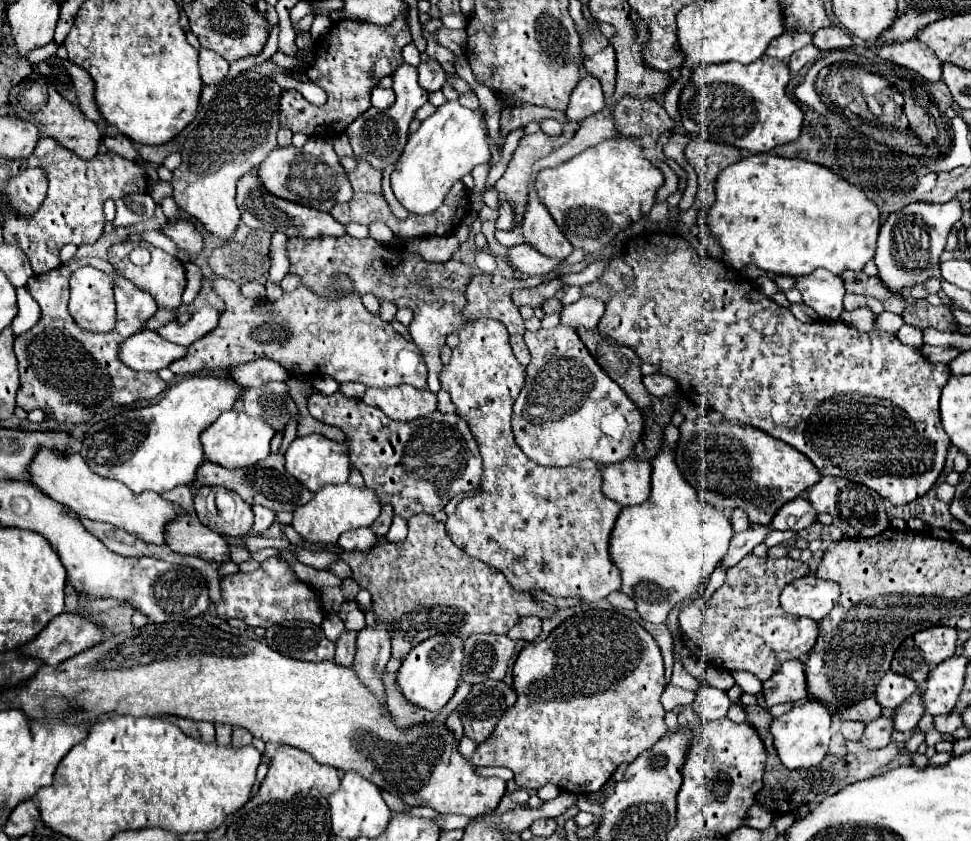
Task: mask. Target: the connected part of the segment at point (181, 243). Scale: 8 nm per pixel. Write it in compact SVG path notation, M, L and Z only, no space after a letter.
M180 220L180 222L176 222L176 224L172 224L172 222L168 222L164 228L162 228L162 232L168 236L168 238L172 238L176 244L178 244L178 248L182 248L182 250L188 250L188 252L192 252L192 254L200 254L202 250L204 250L204 238L202 238L202 234L196 230L196 226L192 224L192 222L188 222L188 220Z

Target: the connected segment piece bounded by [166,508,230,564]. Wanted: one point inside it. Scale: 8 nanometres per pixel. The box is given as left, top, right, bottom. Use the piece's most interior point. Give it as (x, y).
(187, 536)

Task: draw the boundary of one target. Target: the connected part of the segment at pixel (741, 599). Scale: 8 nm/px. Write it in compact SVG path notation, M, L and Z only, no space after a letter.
M748 554L740 564L728 568L726 582L708 602L696 600L678 616L682 642L692 654L704 656L728 672L746 670L768 680L786 660L806 660L818 640L818 622L796 618L780 606L780 592L794 580L810 574L808 564L794 558L758 558Z

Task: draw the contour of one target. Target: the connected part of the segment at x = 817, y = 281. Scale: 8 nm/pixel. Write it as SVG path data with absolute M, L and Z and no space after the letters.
M814 270L804 278L796 278L796 288L802 294L802 302L822 320L836 320L840 316L842 298L846 294L840 276L828 270Z

